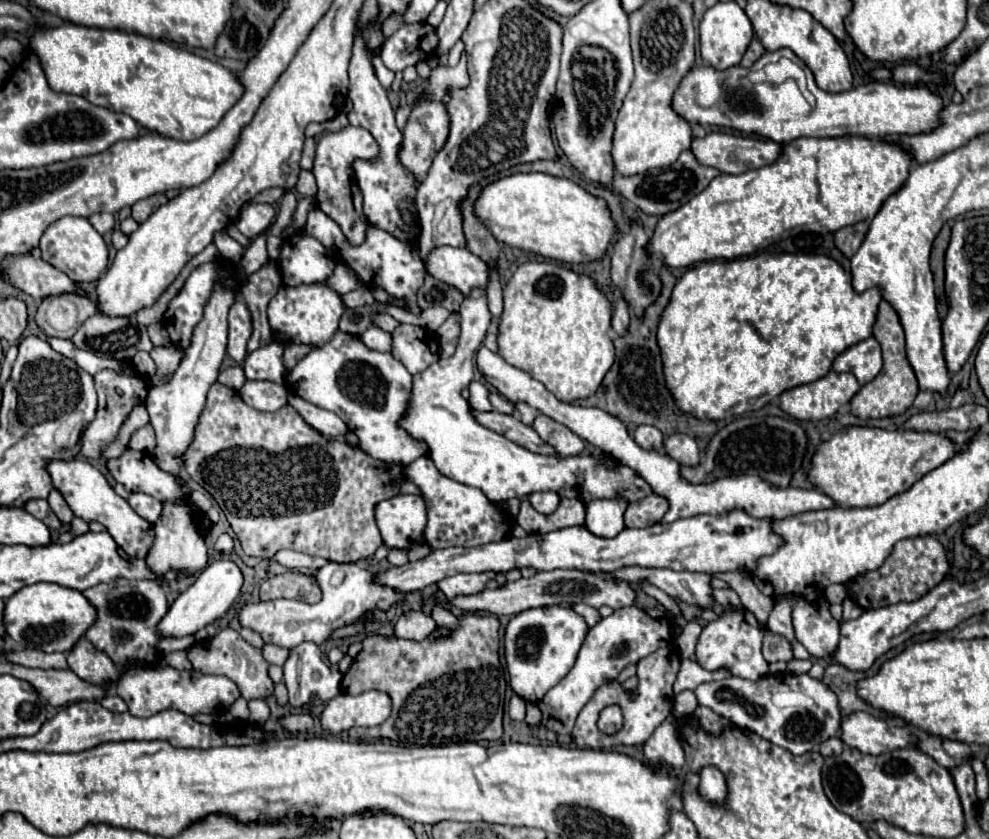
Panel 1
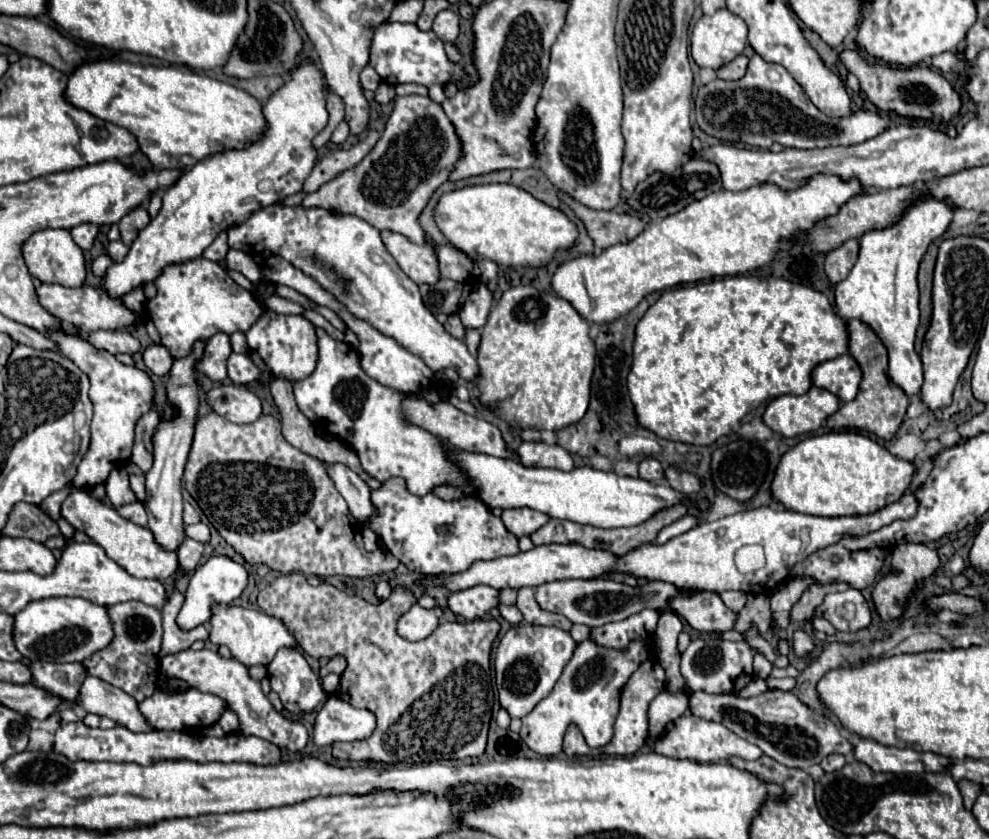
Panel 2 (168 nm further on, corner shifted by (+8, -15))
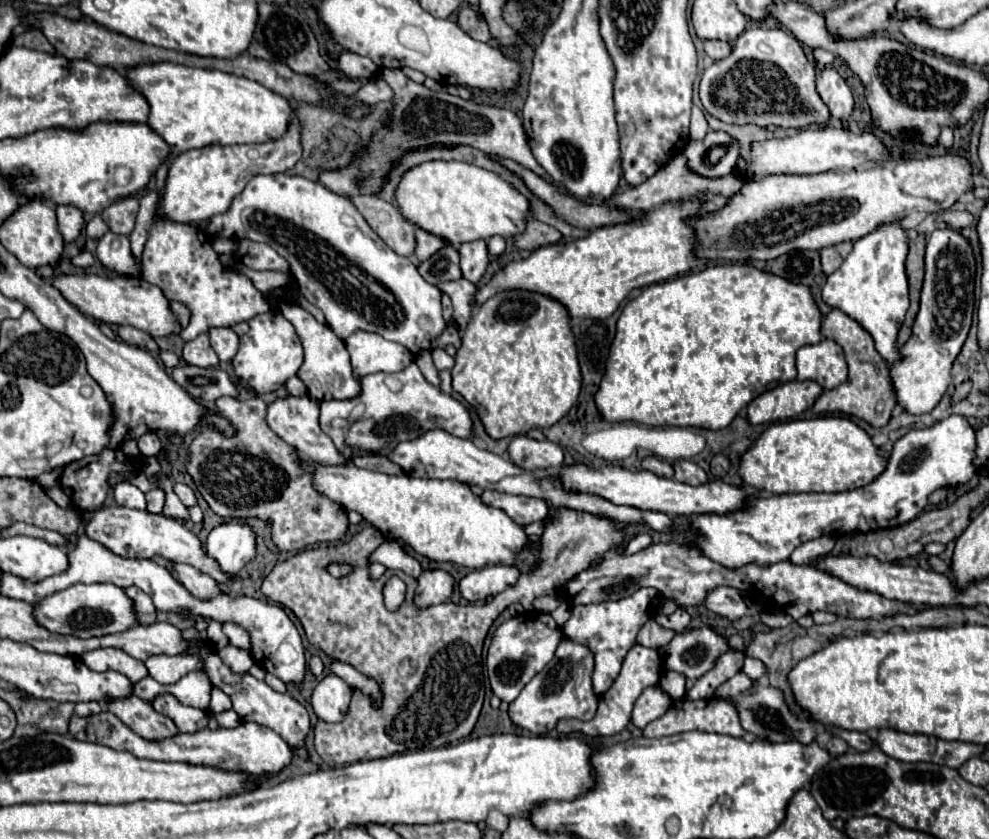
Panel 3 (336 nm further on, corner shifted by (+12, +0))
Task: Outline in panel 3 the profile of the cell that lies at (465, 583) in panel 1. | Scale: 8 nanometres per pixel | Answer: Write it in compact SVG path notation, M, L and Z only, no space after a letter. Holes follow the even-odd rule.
M487 565L483 569L467 573L459 581L461 597L475 603L483 601L489 595L497 595L509 585L513 585L519 577L519 569L511 565Z

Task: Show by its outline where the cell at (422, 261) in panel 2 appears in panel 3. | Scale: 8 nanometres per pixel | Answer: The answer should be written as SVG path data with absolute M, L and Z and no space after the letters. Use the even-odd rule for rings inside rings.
M351 197L359 213L367 219L371 229L399 255L411 257L415 253L415 225L409 223L395 205L381 197Z

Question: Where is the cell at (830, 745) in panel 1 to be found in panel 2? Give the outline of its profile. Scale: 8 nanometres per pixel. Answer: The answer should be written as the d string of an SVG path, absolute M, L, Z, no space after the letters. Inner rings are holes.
M831 754L831 756L827 756L827 758L821 762L821 768L823 768L825 772L835 772L835 770L843 768L845 764L847 764L845 756L841 756L841 754Z

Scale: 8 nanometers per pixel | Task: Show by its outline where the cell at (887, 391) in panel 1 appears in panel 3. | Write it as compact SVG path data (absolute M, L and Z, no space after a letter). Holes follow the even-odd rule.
M833 309L821 327L823 335L827 339L833 339L837 345L843 347L845 351L845 361L851 367L851 381L847 379L843 385L825 391L819 401L815 401L813 405L813 413L815 415L823 415L823 413L845 413L845 415L853 415L859 417L863 421L867 421L873 427L883 427L889 423L891 419L891 411L897 405L897 393L891 381L891 373L889 373L889 365L887 361L875 351L875 341L873 337L849 315L845 315L841 309Z

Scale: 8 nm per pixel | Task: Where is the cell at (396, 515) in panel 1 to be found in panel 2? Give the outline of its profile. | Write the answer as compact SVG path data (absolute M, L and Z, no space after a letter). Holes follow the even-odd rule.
M325 464L325 466L335 488L345 498L351 514L361 524L365 524L375 514L375 508L369 500L369 486L345 464Z

